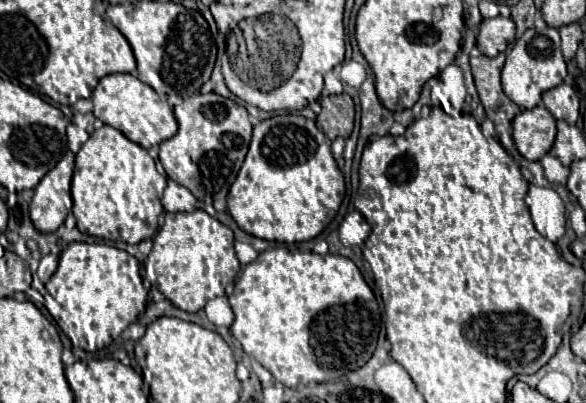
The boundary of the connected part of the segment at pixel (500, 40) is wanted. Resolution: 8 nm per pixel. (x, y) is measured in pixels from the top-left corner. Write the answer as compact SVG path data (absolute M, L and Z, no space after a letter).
M496 16L490 20L482 20L476 46L484 56L494 58L506 52L514 44L514 34L516 34L516 24L512 22L512 18Z

